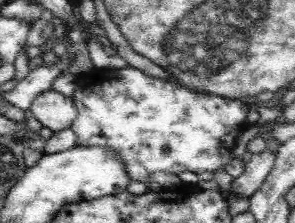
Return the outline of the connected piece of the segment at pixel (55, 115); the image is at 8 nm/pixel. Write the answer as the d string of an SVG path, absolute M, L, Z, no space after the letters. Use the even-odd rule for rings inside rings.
M51 88L35 98L31 111L37 125L50 128L54 133L71 128L77 117L77 106L73 99L66 98Z

